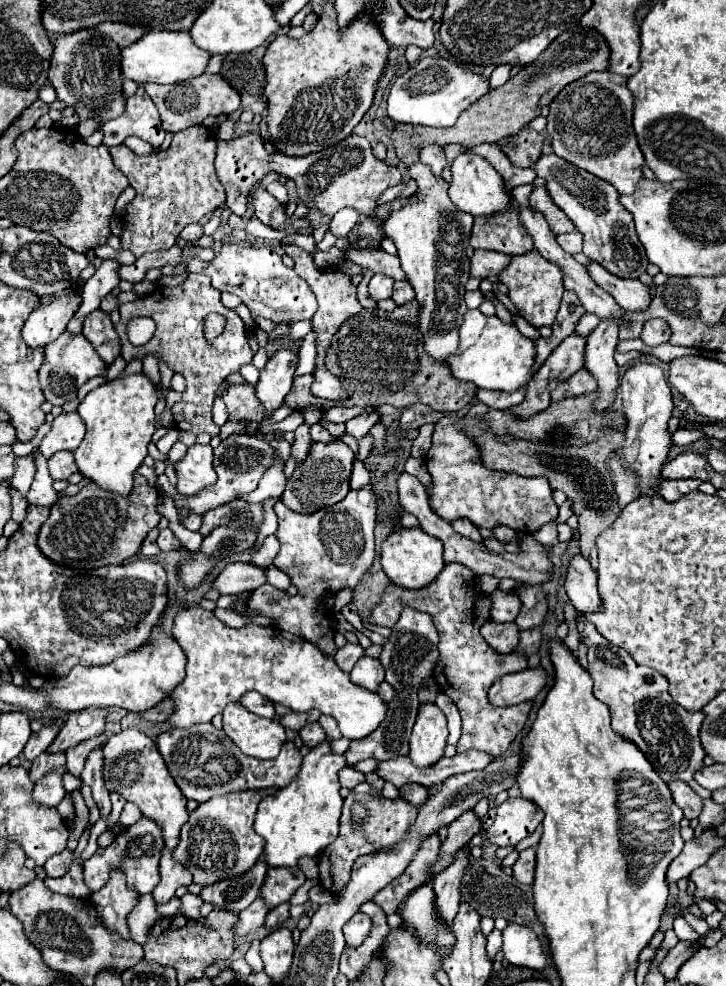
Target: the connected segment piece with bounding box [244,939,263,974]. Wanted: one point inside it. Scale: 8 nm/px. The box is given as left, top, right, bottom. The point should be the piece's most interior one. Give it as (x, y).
(253, 958)

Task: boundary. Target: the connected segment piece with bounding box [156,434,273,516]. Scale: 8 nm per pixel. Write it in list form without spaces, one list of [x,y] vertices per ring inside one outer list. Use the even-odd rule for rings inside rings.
[[[231,436],[229,440],[223,440],[215,450],[213,450],[213,468],[217,470],[217,482],[209,488],[203,488],[195,496],[185,496],[170,484],[165,474],[157,476],[156,487],[161,495],[169,496],[179,510],[181,516],[187,514],[199,514],[203,516],[205,512],[235,500],[237,494],[247,494],[253,492],[263,476],[263,472],[269,468],[269,462],[273,462],[273,450],[265,440],[259,440],[259,436]]]

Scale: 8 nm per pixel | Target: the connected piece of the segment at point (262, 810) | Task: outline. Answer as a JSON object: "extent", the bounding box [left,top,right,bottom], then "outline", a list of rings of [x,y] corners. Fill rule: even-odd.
{"extent":[255,740,345,866],"outline":[[[323,740],[303,756],[297,778],[291,780],[291,784],[261,800],[255,818],[255,832],[265,838],[263,858],[269,866],[297,866],[301,856],[319,856],[337,838],[343,806],[337,772],[343,766],[345,756],[331,752],[331,744]]]}

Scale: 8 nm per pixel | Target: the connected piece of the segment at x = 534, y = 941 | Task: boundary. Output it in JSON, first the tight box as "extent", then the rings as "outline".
{"extent":[503,922,545,970],"outline":[[[509,922],[503,934],[503,956],[513,966],[541,970],[545,966],[545,950],[531,928]]]}

